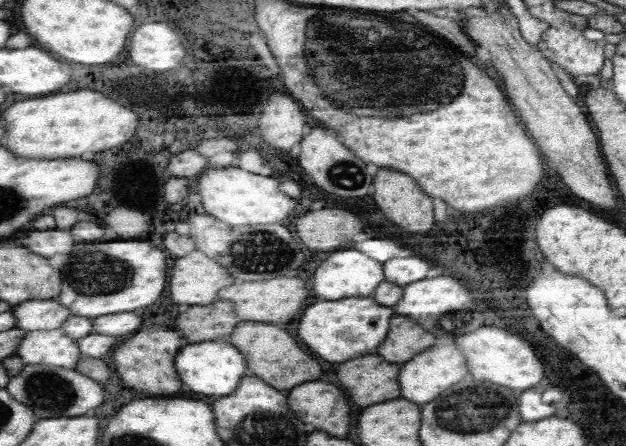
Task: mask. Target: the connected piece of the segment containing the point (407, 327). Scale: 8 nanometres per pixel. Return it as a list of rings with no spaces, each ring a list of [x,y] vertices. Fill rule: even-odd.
[[[395,314],[391,319],[388,341],[379,345],[378,355],[392,363],[406,363],[434,345],[436,338],[420,322],[404,314]]]

